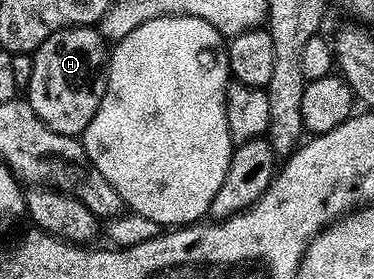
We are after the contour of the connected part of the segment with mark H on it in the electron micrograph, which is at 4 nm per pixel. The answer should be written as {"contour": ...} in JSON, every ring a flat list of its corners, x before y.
{"contour":[[94,26,89,27,63,27,53,33,33,53,33,73,29,77,29,85,25,89,27,103,57,133,82,136,83,131,93,121,93,113,97,113,97,105,101,94,101,76,105,71,105,40]]}

